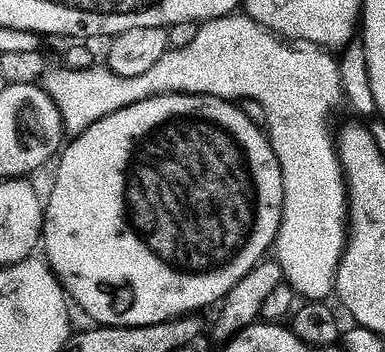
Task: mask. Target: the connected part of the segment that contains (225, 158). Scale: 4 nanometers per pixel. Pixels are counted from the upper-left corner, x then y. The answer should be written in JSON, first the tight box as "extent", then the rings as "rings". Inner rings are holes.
{"extent":[43,92,284,328],"rings":[[[172,92],[166,96],[147,98],[127,106],[80,133],[73,145],[60,153],[57,185],[53,197],[48,197],[45,210],[43,248],[49,251],[47,263],[60,280],[72,303],[77,304],[93,319],[92,323],[106,328],[142,328],[168,320],[200,313],[200,308],[220,305],[251,270],[270,255],[277,242],[277,231],[282,222],[284,182],[281,166],[275,156],[268,135],[240,109],[240,105],[213,96],[188,96]]]}

